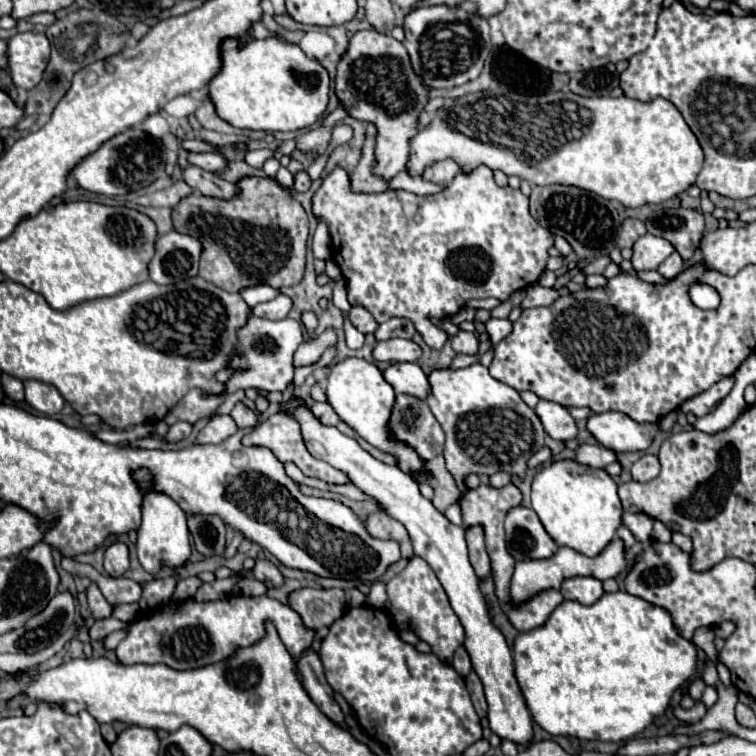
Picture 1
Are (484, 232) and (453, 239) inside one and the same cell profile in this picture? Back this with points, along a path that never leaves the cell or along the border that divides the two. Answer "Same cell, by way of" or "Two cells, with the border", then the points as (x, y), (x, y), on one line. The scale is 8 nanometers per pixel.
Same cell, by way of (469, 234)

